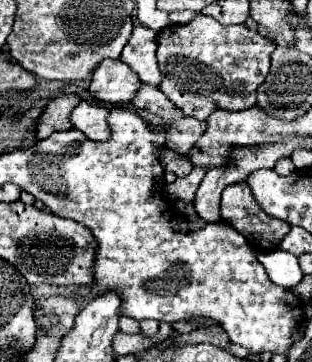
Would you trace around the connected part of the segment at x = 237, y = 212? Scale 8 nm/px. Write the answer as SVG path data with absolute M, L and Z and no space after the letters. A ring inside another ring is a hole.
M246 182L224 188L220 214L222 220L236 228L252 246L278 246L290 232L290 224L268 216L258 206Z

